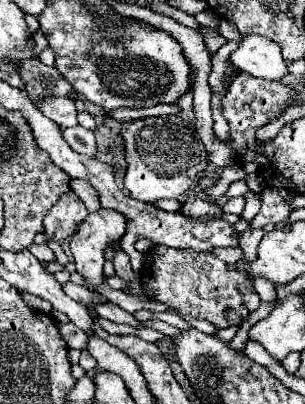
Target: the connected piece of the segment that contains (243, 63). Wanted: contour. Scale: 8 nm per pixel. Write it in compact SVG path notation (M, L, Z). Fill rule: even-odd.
M261 35L241 37L237 51L231 53L231 63L239 71L269 81L279 81L287 75L287 63L279 45Z

